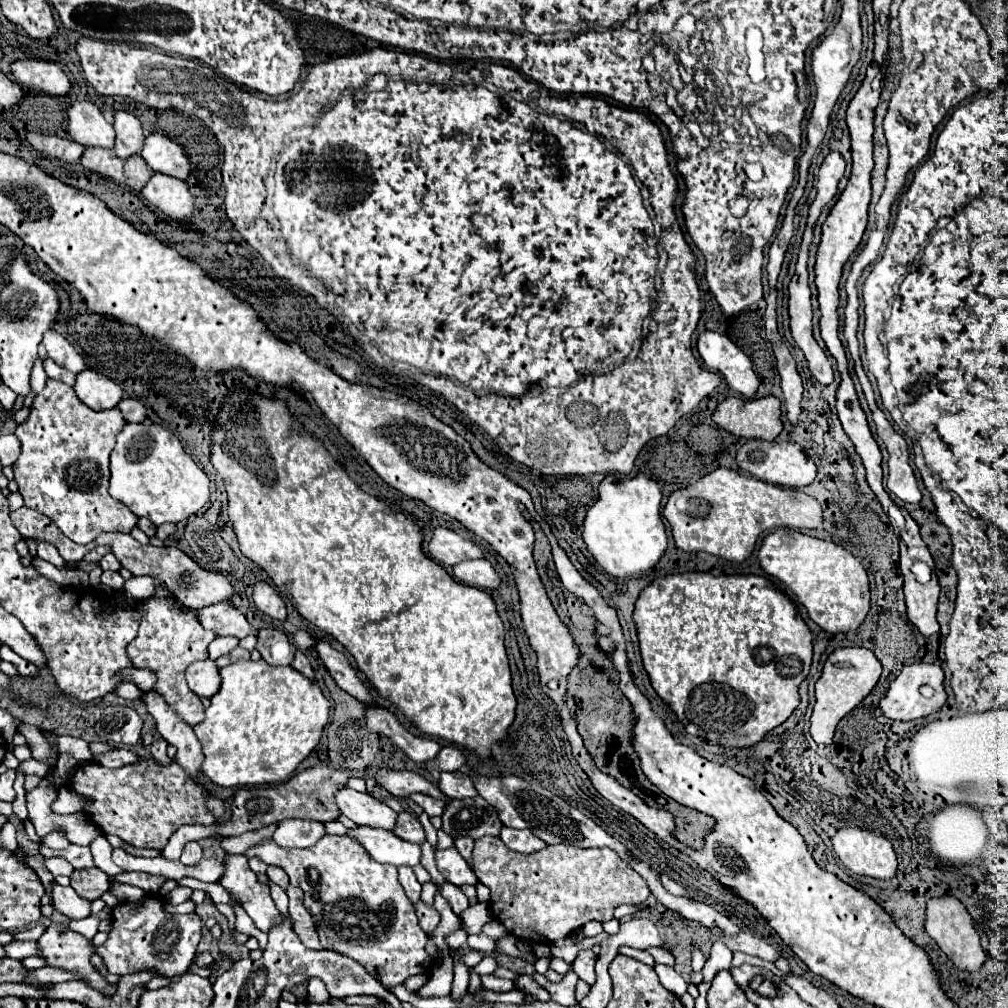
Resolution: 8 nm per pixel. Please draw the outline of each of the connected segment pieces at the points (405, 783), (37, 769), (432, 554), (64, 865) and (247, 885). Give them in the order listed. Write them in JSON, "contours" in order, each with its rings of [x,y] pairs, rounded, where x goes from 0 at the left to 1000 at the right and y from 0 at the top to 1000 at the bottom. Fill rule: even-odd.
{"contours":[[[[380,764],[374,770],[374,778],[380,780],[382,784],[386,784],[394,792],[404,792],[412,786],[418,786],[418,788],[424,788],[424,790],[430,790],[430,792],[439,792],[441,798],[445,796],[445,792],[439,790],[434,780],[430,780],[426,774],[422,774],[420,770],[416,770],[412,766]]],[[[29,754],[29,756],[21,756],[17,762],[15,762],[15,766],[19,768],[35,768],[35,770],[39,770],[39,772],[43,772],[45,768],[47,768],[47,764],[49,764],[49,760],[47,758],[43,758],[43,756],[37,756],[37,754]]],[[[432,524],[430,532],[426,536],[426,554],[438,562],[449,562],[457,556],[465,556],[465,554],[479,554],[477,546],[473,540],[457,534],[455,530],[451,530],[445,524]]],[[[61,849],[47,851],[45,859],[47,859],[47,863],[51,863],[53,869],[70,869],[72,867],[72,859],[64,851],[61,851]]],[[[223,847],[223,861],[217,877],[237,891],[243,905],[249,909],[253,919],[267,925],[269,917],[277,911],[277,903],[267,889],[267,881],[255,875],[253,865],[241,847]]]]}

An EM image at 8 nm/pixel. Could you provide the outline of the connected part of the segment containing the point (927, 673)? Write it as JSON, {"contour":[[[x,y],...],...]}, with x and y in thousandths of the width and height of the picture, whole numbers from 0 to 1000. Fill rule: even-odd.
{"contour":[[[902,659],[894,665],[894,669],[884,677],[880,688],[874,692],[872,700],[876,704],[876,708],[884,714],[908,714],[908,712],[916,712],[922,710],[926,706],[930,706],[939,694],[938,683],[936,683],[936,665],[930,659]],[[916,683],[922,683],[920,687],[916,687]]]}

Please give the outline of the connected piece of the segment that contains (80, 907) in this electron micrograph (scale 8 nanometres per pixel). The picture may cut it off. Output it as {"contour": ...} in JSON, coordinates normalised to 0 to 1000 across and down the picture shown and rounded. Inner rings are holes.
{"contour":[[[51,875],[53,897],[61,907],[66,907],[70,913],[80,913],[88,909],[88,895],[82,893],[72,881],[63,881],[57,875]]]}

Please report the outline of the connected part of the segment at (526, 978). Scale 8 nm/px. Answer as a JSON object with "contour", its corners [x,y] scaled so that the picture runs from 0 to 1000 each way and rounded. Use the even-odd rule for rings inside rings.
{"contour":[[[513,966],[513,970],[511,970],[511,980],[517,980],[519,984],[523,984],[523,986],[529,986],[533,992],[545,992],[545,984],[541,982],[541,980],[537,980],[533,974],[531,974],[531,970],[529,968],[525,968],[525,966]]]}

